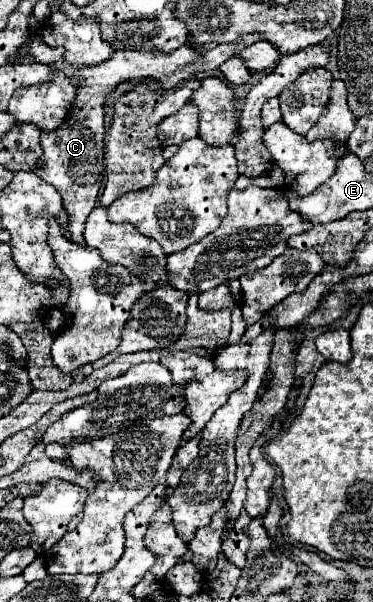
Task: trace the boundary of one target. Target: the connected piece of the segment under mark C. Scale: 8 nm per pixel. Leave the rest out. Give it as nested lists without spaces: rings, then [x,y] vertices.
[[[250,33],[244,35],[238,41],[232,41],[228,45],[216,45],[214,49],[206,53],[198,53],[190,43],[182,45],[176,51],[162,53],[162,51],[116,51],[116,55],[102,65],[96,67],[84,67],[78,71],[78,93],[76,93],[76,111],[72,115],[76,127],[60,127],[56,135],[42,135],[42,167],[36,171],[46,183],[50,183],[60,195],[62,195],[62,205],[70,217],[68,221],[68,233],[70,239],[78,245],[86,245],[84,241],[84,223],[88,213],[96,207],[98,195],[100,195],[100,185],[102,185],[102,175],[104,175],[104,97],[112,91],[122,81],[132,81],[132,79],[144,79],[152,77],[162,81],[166,89],[178,85],[178,81],[188,79],[192,73],[202,71],[206,65],[208,69],[218,69],[226,59],[236,55],[238,51],[244,51],[246,47],[254,45],[256,41],[264,41],[266,37],[262,33]]]

